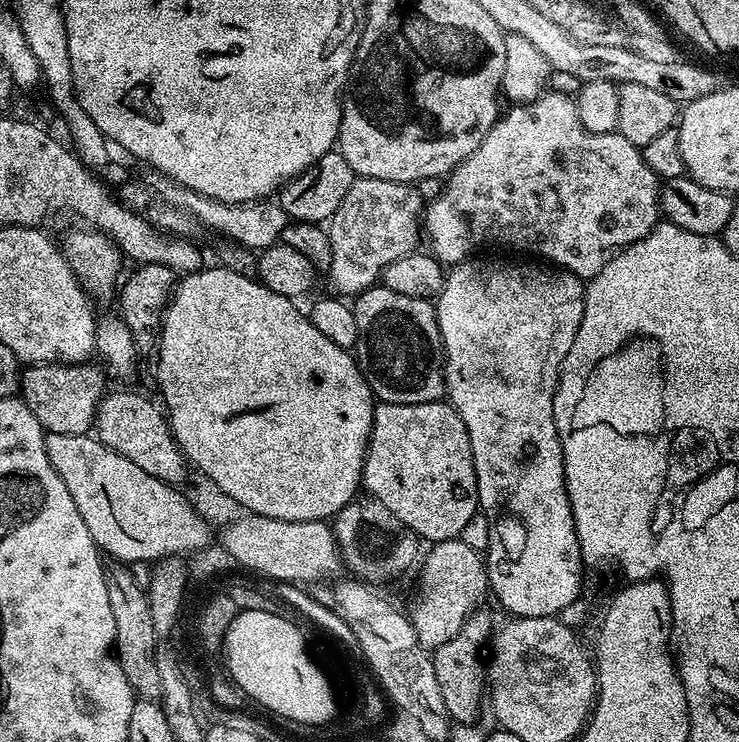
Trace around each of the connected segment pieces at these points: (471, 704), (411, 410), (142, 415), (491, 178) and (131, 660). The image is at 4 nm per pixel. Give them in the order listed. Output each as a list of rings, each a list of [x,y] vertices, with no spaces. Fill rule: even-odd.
[[[477,610],[469,616],[462,630],[450,642],[438,646],[431,653],[434,675],[438,678],[438,690],[442,690],[442,702],[449,717],[459,725],[475,725],[480,719],[480,703],[486,700],[486,660],[480,651],[485,651],[494,632],[492,616]]]
[[[443,399],[421,404],[377,403],[372,413],[372,433],[364,459],[362,488],[375,503],[393,512],[421,541],[435,542],[460,537],[466,522],[474,518],[480,499],[476,489],[470,434],[458,410]]]
[[[136,392],[107,393],[96,412],[94,434],[108,449],[122,454],[146,473],[153,474],[170,486],[178,486],[186,478],[186,457],[172,436],[165,413],[158,404],[156,406]]]
[[[553,90],[545,91],[544,95],[540,97],[538,100],[534,100],[531,102],[516,102],[511,105],[512,109],[509,110],[508,113],[501,115],[499,119],[497,119],[494,127],[490,129],[490,131],[486,134],[486,138],[484,141],[477,146],[474,150],[474,154],[470,154],[466,157],[462,163],[455,168],[454,171],[448,173],[446,177],[446,183],[448,185],[445,186],[444,189],[441,190],[440,193],[437,194],[433,200],[430,200],[430,203],[425,207],[424,215],[422,217],[422,232],[426,237],[426,244],[428,240],[427,247],[430,249],[430,252],[433,256],[436,257],[437,260],[440,261],[441,264],[445,266],[455,266],[471,257],[473,255],[472,247],[480,248],[483,244],[489,244],[492,248],[513,248],[516,252],[537,252],[539,259],[541,261],[547,262],[549,265],[555,266],[565,272],[572,272],[582,281],[593,280],[596,275],[600,273],[602,270],[602,266],[606,266],[606,262],[611,260],[613,255],[620,251],[621,248],[629,248],[631,244],[634,242],[638,242],[642,238],[646,238],[646,234],[650,234],[653,228],[656,227],[657,224],[661,223],[662,213],[660,210],[660,190],[662,187],[661,177],[656,175],[656,171],[653,170],[650,166],[646,166],[646,162],[644,161],[644,157],[642,155],[641,149],[637,147],[635,144],[631,144],[629,140],[620,135],[619,131],[614,132],[591,132],[590,130],[586,130],[584,128],[583,122],[580,120],[580,115],[578,114],[578,110],[576,109],[576,101],[573,99],[571,95],[564,95],[560,92],[555,92]]]
[[[124,566],[107,573],[108,593],[110,594],[110,611],[114,614],[114,630],[116,631],[117,660],[122,666],[122,674],[126,674],[126,682],[130,682],[133,693],[145,700],[159,701],[162,690],[162,678],[158,678],[158,637],[151,618],[150,602],[147,591],[139,584]]]

